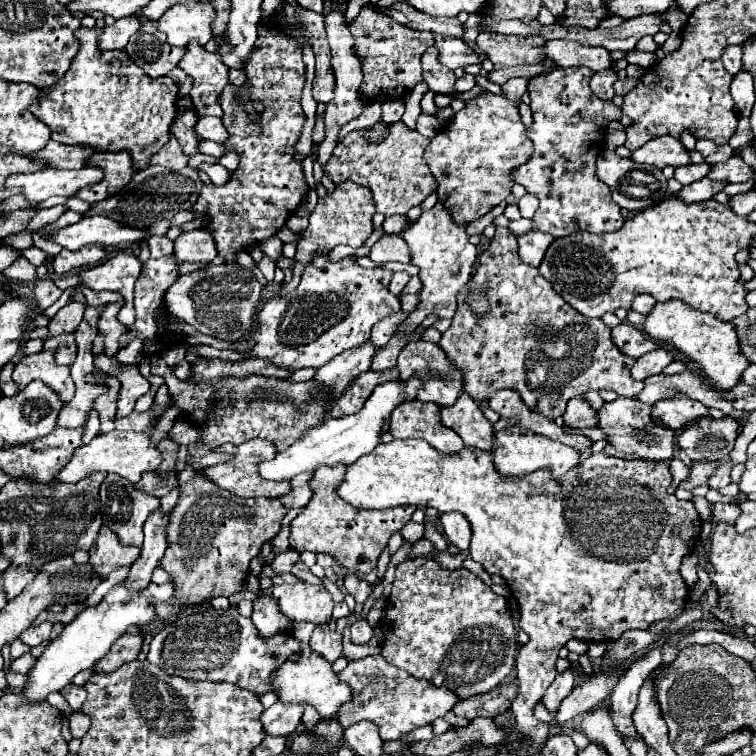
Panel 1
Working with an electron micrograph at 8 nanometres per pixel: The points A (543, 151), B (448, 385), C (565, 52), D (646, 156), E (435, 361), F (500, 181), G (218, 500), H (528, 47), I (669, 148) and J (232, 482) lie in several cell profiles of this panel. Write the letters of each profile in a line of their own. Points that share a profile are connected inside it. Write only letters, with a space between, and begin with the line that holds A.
A
B E
C
D I
F
G
H
J

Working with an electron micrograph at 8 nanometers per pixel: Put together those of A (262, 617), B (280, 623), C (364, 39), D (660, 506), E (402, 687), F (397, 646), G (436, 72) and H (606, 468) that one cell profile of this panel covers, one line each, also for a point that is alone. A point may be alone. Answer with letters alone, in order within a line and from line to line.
A B
C
D H
E
F
G

